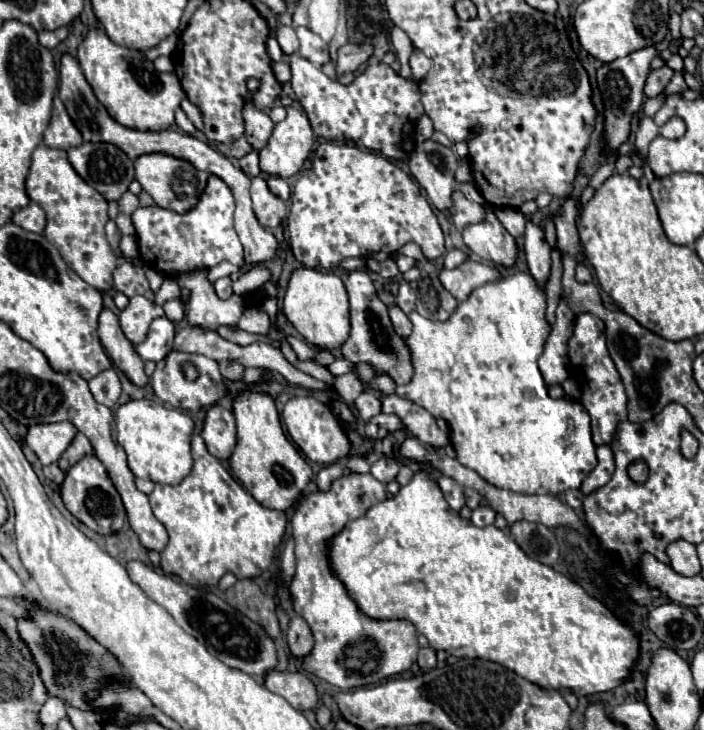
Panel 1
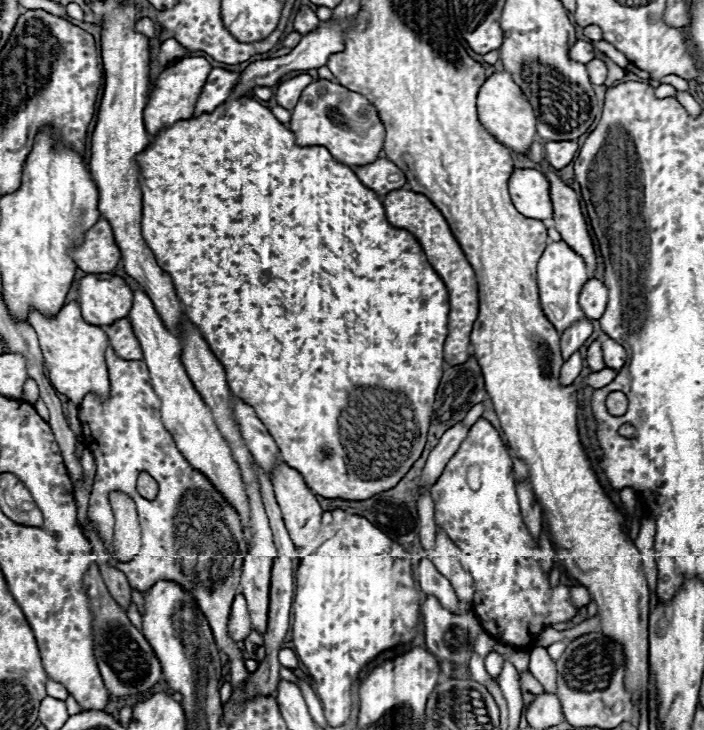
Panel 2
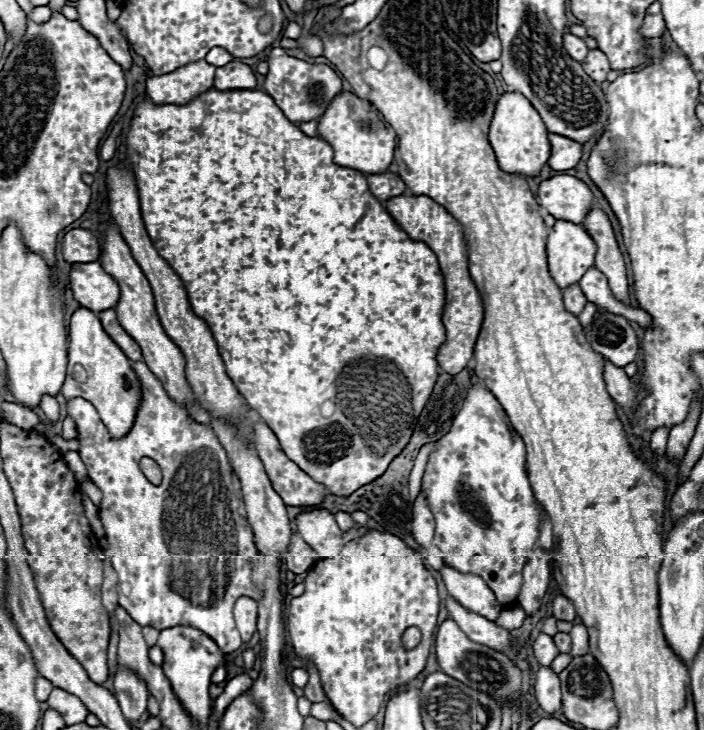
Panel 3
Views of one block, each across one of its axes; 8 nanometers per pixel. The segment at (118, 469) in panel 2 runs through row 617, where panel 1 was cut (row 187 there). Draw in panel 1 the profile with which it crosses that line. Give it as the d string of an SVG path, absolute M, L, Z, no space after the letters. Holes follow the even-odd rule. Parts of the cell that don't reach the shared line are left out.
M214 174L208 178L204 194L200 196L200 202L184 214L164 210L156 204L146 208L138 206L132 214L132 224L136 230L140 260L150 268L156 268L158 272L162 272L166 278L178 278L180 274L192 272L196 268L212 268L224 260L242 268L244 250L234 230L232 214L234 214L232 192Z

